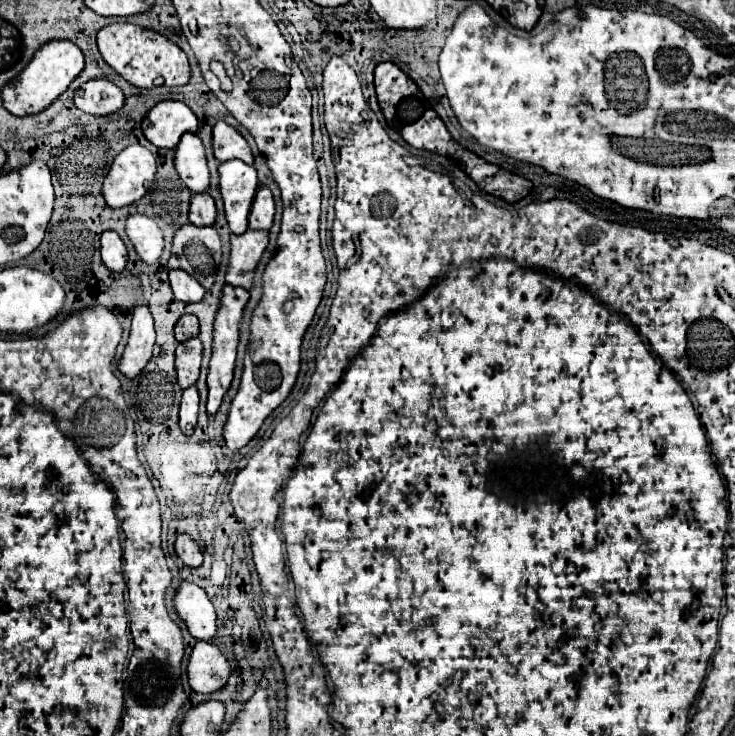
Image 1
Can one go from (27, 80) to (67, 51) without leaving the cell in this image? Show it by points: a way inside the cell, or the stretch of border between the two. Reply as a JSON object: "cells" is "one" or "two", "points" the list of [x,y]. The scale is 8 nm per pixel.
{"cells":"one","points":[[49,72]]}

